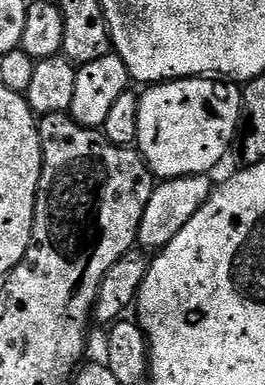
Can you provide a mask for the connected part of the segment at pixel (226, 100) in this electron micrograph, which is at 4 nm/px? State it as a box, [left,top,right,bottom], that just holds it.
[135,77,241,180]

